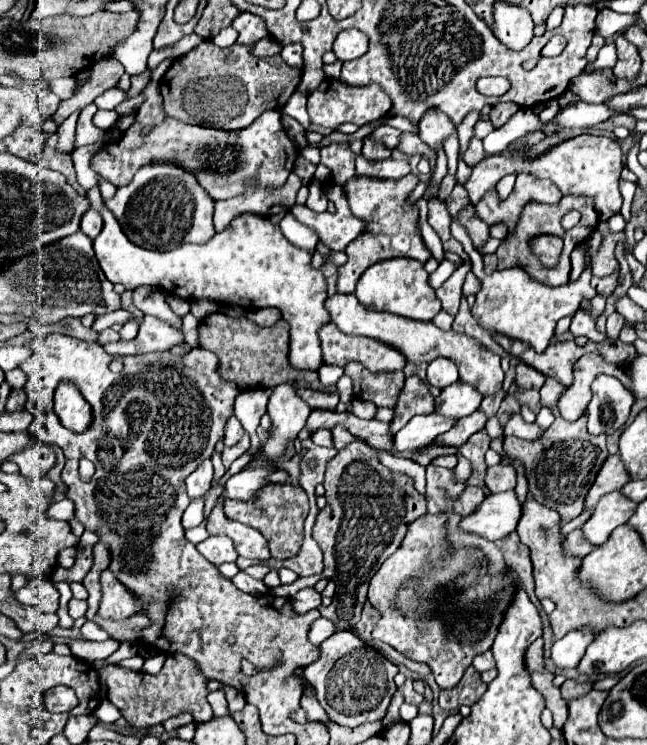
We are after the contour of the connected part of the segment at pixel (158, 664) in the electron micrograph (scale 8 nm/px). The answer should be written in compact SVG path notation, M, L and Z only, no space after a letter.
M157 654L149 660L145 660L145 666L143 666L143 672L147 674L157 674L161 668L163 668L163 662L165 662L165 654Z

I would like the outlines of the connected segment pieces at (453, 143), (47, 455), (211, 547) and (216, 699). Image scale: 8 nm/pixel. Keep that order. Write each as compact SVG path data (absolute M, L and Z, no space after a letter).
M449 136L445 138L443 142L443 149L448 161L448 174L456 174L457 171L457 154L459 154L459 148L457 148L457 138L455 136Z
M31 444L31 446L25 446L21 452L13 454L9 458L11 462L17 462L21 474L25 474L29 480L41 480L57 462L57 456L55 452L45 446L45 444Z
M209 536L201 544L197 544L197 550L215 566L237 560L237 550L229 536Z
M209 692L207 700L209 700L215 716L225 716L227 714L227 700L225 700L223 692Z

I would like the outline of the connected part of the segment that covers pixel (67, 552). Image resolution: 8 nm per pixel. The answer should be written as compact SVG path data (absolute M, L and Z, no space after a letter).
M71 546L71 548L63 548L59 554L57 554L57 564L61 568L71 568L75 564L75 556L77 556L77 550Z

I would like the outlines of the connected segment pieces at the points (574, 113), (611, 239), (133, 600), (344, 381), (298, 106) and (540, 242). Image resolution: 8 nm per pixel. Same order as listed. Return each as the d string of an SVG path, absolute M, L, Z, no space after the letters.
M579 101L561 110L554 121L562 127L560 134L567 134L566 140L587 133L593 126L616 114L617 112L611 111L605 104L586 104Z
M603 232L603 240L601 240L601 248L593 258L593 276L603 276L603 274L611 274L619 268L619 262L615 258L615 248L617 242L625 240L625 232Z
M105 570L101 574L101 586L103 586L103 600L99 608L101 618L121 620L133 616L137 608L141 608L141 604L137 604L137 596L131 596L129 590L113 576L113 572Z
M347 374L337 382L337 392L341 396L341 402L349 402L351 400L353 390L351 390L351 378Z
M297 90L297 92L289 98L289 102L285 104L285 114L291 116L291 118L295 118L305 130L311 130L311 120L309 120L309 114L307 114L307 110L305 110L305 102L307 102L307 98Z
M539 236L537 240L533 240L533 250L547 268L557 264L561 248L563 248L563 240L557 236Z

